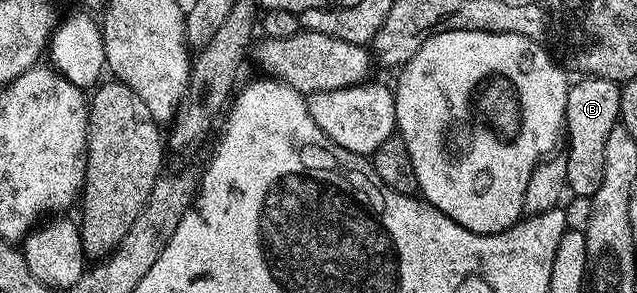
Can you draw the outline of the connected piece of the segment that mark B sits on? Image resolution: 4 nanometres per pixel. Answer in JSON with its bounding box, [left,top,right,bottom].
[564,77,621,197]

